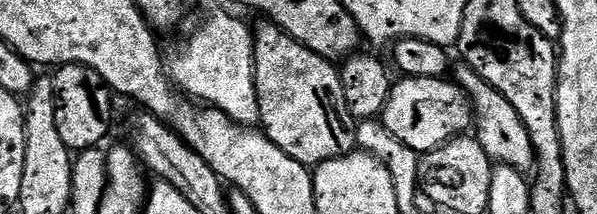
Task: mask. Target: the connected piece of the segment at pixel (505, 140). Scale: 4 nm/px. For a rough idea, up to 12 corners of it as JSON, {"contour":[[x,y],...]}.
{"contour":[[466,64],[474,136],[496,165],[531,174],[536,152],[514,107]]}

